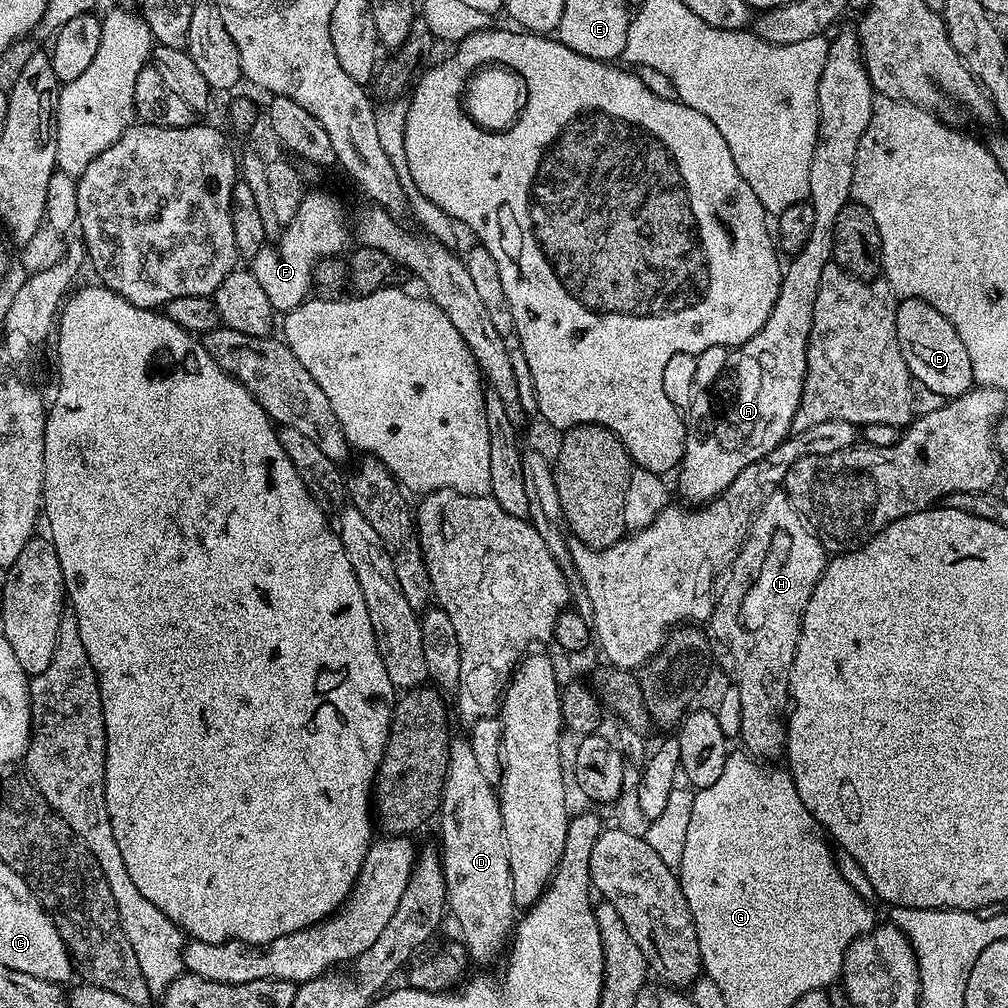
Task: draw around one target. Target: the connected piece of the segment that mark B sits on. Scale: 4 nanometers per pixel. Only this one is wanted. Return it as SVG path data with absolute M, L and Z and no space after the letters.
M901 299L896 305L896 325L898 326L898 346L902 346L902 358L906 358L908 373L915 383L930 386L934 394L942 394L946 398L961 396L973 387L972 371L970 370L970 354L966 354L966 346L962 346L962 338L958 338L958 330L934 306L921 300Z

